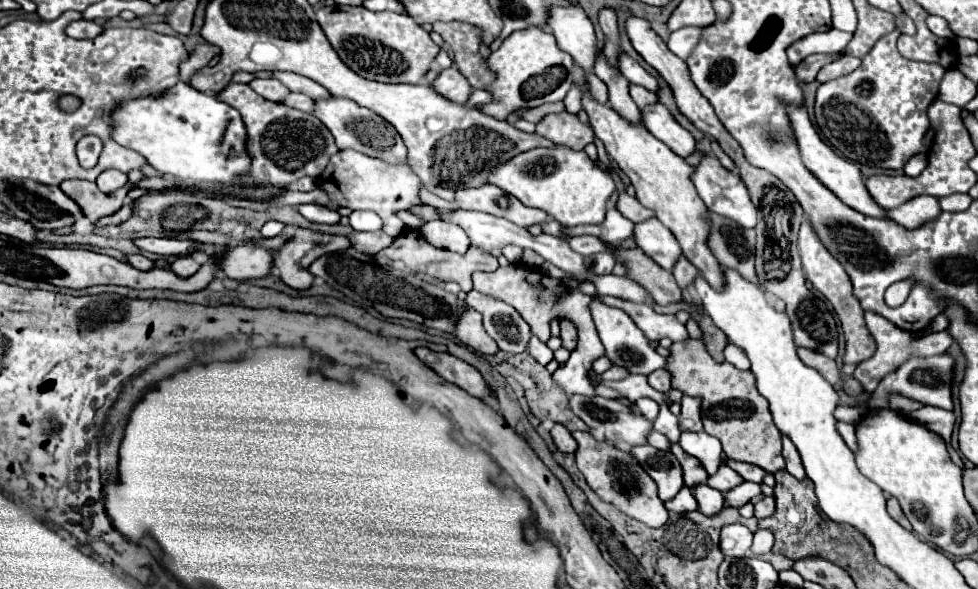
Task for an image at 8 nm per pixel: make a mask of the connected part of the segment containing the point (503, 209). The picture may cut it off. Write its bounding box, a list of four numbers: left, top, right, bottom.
[449,186,547,226]

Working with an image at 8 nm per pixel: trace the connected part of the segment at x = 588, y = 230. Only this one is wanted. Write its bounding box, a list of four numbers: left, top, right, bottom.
[565,208,633,244]

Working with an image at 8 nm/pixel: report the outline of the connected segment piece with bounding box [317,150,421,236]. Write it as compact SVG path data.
M355 150L337 152L329 160L325 172L319 176L317 184L331 198L329 208L337 210L339 206L347 206L351 210L375 210L385 222L383 230L391 236L397 236L403 230L403 222L395 216L395 212L397 210L409 210L411 206L421 204L417 198L421 180L415 176L415 172L409 168L409 164L393 166L393 164L365 156L365 154L355 152Z

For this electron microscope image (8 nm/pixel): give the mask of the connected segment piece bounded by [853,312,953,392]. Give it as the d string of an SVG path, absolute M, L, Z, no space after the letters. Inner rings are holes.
M865 312L865 322L877 342L877 352L869 360L863 360L861 364L857 364L857 368L853 372L853 376L863 384L865 392L873 392L879 386L881 378L885 378L885 374L893 372L897 366L901 366L901 362L907 362L911 356L917 356L917 358L937 356L937 354L943 354L953 342L945 330L933 332L933 334L923 334L923 336L913 336L911 332L895 328L887 318L881 318L879 314L873 314L873 312Z

